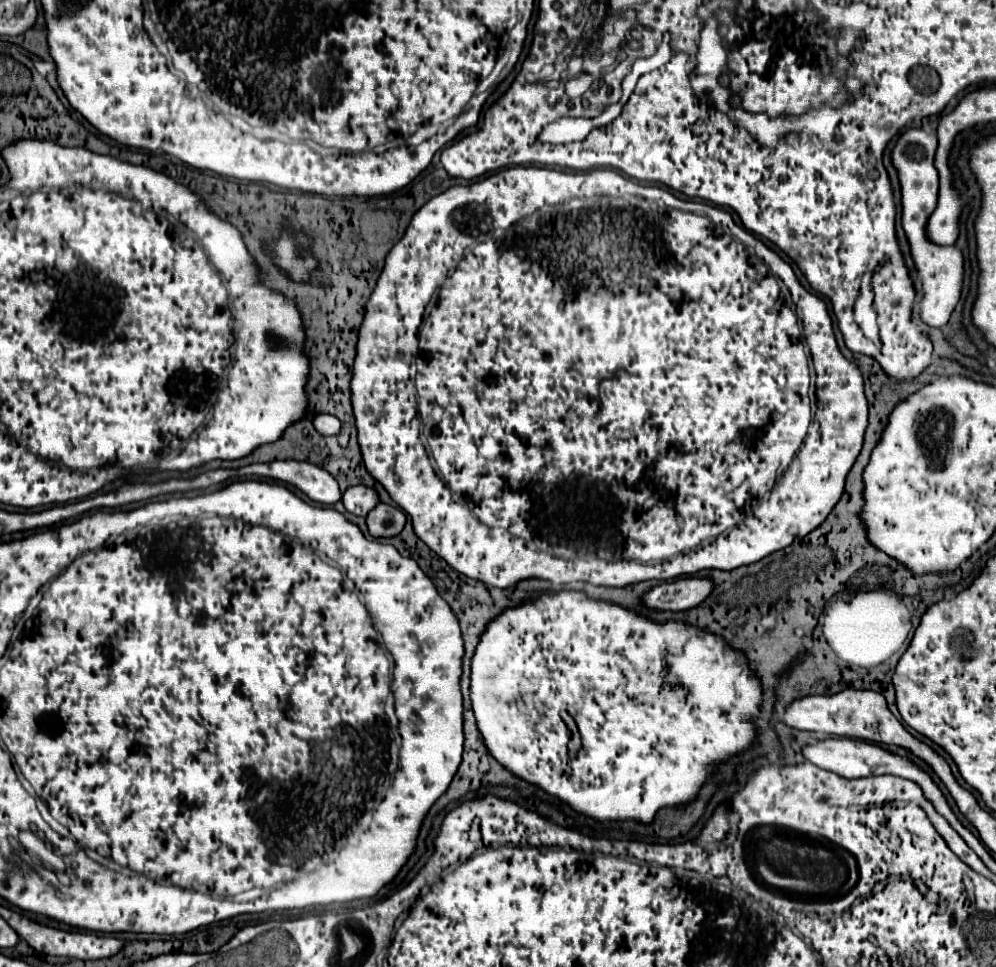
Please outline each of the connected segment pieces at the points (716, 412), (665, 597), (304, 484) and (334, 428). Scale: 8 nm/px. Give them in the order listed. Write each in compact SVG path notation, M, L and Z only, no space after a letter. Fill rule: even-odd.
M514 165L512 168L504 168L472 186L452 186L446 192L434 196L430 202L426 202L412 218L404 238L390 250L388 262L376 282L376 288L372 292L372 298L368 300L366 316L364 316L364 326L360 328L360 338L356 346L356 366L354 366L354 376L352 376L352 406L354 406L354 416L356 416L356 426L358 426L358 442L362 448L362 458L368 468L368 472L388 490L390 498L404 508L412 516L414 532L416 536L432 548L440 558L444 558L454 570L466 574L468 578L480 580L488 586L498 586L498 588L508 588L516 584L518 580L524 578L542 578L550 580L552 584L568 584L568 582L592 582L598 586L628 586L628 584L638 584L644 580L672 580L676 576L686 576L686 574L696 574L706 568L720 568L720 570L734 570L738 566L754 564L762 560L764 556L790 546L796 538L804 538L808 532L818 528L830 510L836 506L836 502L842 496L844 490L844 478L848 470L852 468L860 448L862 448L862 438L864 430L868 425L868 401L864 396L864 386L862 386L862 374L856 364L848 362L842 352L838 350L834 330L832 330L832 320L828 314L826 304L812 292L804 290L800 282L796 280L794 270L790 264L786 264L774 250L764 246L758 238L754 238L750 232L736 228L732 220L726 216L724 210L712 208L702 202L694 200L678 200L666 190L658 186L644 186L636 184L628 178L622 178L614 170L592 170L592 172L568 172L560 169L550 169L550 167L522 166ZM588 198L608 198L608 204L594 204L588 208ZM676 208L702 208L702 214L696 212L684 212ZM608 218L608 234L604 232L602 220ZM436 294L436 304L432 306L432 312L424 316L428 302ZM802 334L804 340L810 348L810 354L814 358L813 364L816 372L816 414L814 420L810 420L812 412L812 400L808 396L810 390L810 372L808 372L808 356L802 344ZM420 426L424 426L424 432L428 434L428 444L432 450L432 456L436 458L438 472L430 464L430 456L420 440ZM570 560L586 560L588 564L566 564Z
M680 578L664 582L644 594L644 602L656 610L688 610L702 604L714 590L710 578Z
M276 460L268 464L250 464L242 468L242 476L256 474L256 476L266 476L274 480L282 480L288 484L294 484L302 492L310 496L310 500L318 504L334 504L342 498L338 482L334 476L310 462L296 462L296 460Z
M320 414L314 418L314 426L320 434L324 436L336 436L342 430L342 422L336 416L328 416L328 414Z

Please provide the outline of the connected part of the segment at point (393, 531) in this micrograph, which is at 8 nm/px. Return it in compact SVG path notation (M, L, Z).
M380 504L376 506L376 510L372 510L372 514L366 516L366 522L372 536L390 538L400 534L400 530L406 524L406 514L390 504Z

